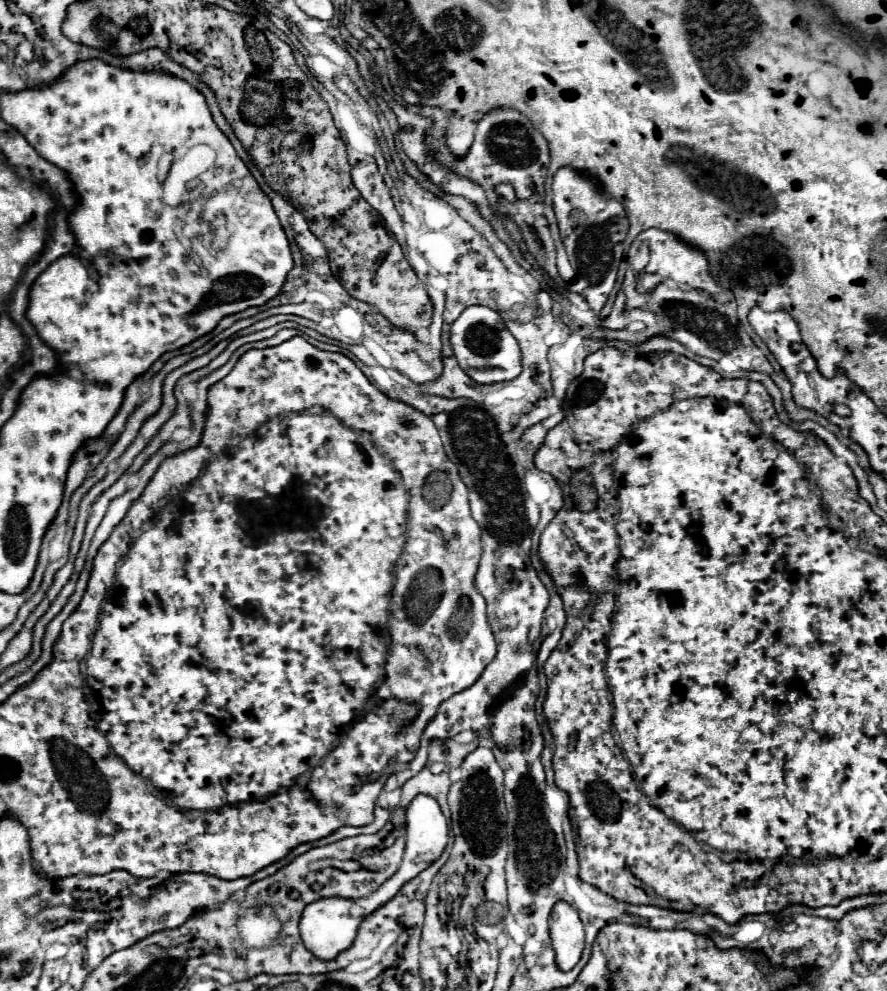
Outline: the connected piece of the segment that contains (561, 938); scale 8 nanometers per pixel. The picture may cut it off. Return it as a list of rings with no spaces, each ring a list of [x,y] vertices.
[[[559,902],[555,904],[549,920],[551,942],[555,952],[555,964],[559,970],[569,972],[581,958],[585,946],[585,930],[573,906]]]

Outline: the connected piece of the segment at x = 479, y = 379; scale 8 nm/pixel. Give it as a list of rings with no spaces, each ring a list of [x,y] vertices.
[[[469,306],[451,324],[451,346],[461,370],[477,384],[499,384],[515,380],[521,374],[521,352],[513,334],[501,316],[485,306]]]

